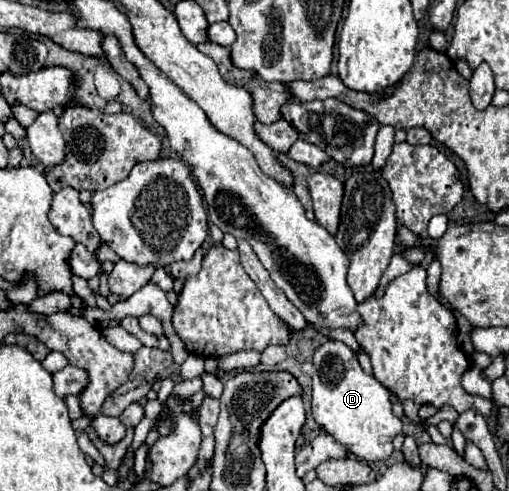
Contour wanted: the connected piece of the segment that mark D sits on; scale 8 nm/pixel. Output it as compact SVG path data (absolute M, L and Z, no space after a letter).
M326 341L314 353L316 375L312 385L312 415L324 431L332 433L348 451L364 461L382 461L392 455L392 439L402 431L402 421L392 413L390 391L364 373L356 353L342 341Z

